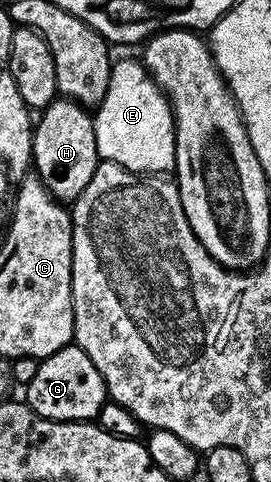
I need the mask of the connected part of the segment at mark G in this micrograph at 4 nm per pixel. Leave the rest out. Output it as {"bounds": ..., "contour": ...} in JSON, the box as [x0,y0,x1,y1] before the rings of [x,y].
{"bounds":[25,347,108,423],"contour":[[[62,347],[40,362],[33,381],[25,384],[25,402],[43,419],[56,419],[62,423],[82,423],[98,420],[99,410],[108,402],[107,386],[97,373],[97,365],[79,347]]]}

